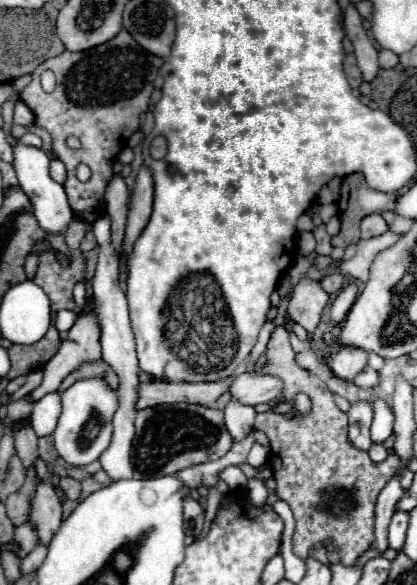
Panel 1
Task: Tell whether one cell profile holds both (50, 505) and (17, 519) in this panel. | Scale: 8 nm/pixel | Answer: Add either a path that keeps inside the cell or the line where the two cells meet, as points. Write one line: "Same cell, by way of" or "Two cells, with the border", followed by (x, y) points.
Two cells, with the border (28, 522), (31, 514), (31, 505), (37, 487), (39, 486), (39, 483), (43, 481)

